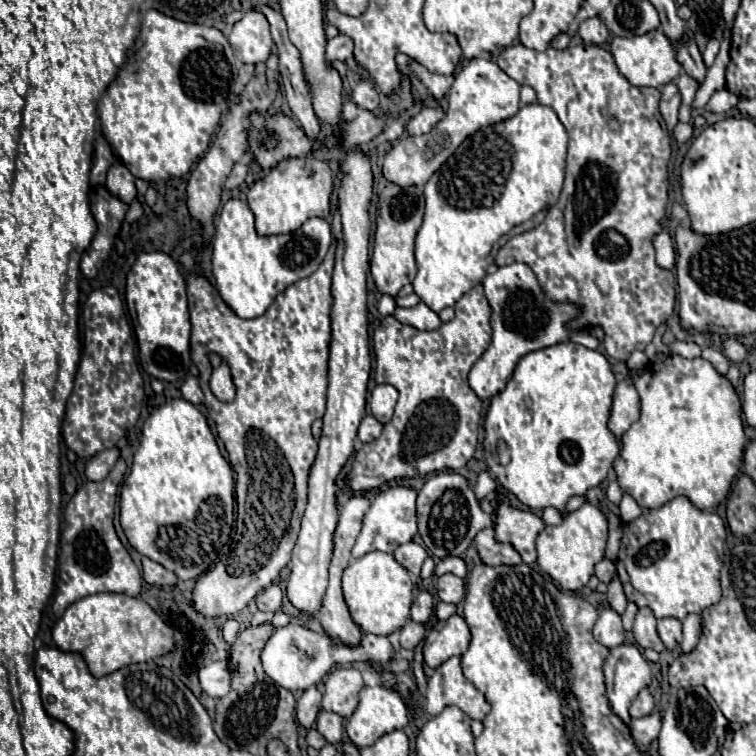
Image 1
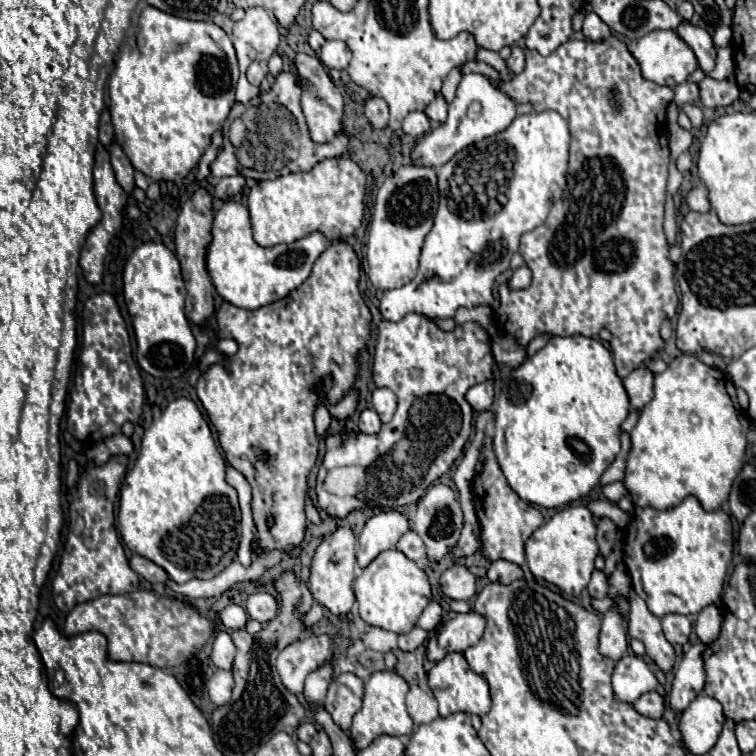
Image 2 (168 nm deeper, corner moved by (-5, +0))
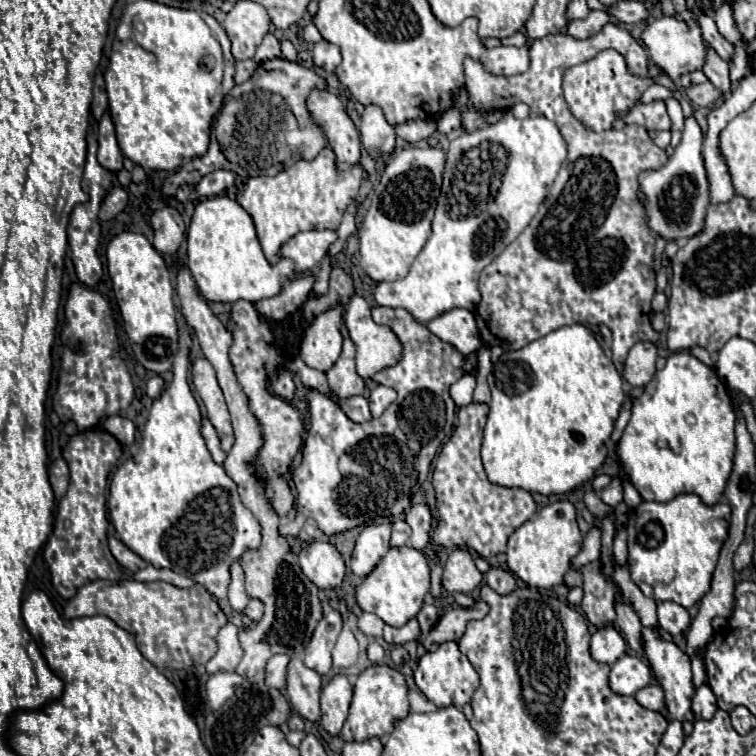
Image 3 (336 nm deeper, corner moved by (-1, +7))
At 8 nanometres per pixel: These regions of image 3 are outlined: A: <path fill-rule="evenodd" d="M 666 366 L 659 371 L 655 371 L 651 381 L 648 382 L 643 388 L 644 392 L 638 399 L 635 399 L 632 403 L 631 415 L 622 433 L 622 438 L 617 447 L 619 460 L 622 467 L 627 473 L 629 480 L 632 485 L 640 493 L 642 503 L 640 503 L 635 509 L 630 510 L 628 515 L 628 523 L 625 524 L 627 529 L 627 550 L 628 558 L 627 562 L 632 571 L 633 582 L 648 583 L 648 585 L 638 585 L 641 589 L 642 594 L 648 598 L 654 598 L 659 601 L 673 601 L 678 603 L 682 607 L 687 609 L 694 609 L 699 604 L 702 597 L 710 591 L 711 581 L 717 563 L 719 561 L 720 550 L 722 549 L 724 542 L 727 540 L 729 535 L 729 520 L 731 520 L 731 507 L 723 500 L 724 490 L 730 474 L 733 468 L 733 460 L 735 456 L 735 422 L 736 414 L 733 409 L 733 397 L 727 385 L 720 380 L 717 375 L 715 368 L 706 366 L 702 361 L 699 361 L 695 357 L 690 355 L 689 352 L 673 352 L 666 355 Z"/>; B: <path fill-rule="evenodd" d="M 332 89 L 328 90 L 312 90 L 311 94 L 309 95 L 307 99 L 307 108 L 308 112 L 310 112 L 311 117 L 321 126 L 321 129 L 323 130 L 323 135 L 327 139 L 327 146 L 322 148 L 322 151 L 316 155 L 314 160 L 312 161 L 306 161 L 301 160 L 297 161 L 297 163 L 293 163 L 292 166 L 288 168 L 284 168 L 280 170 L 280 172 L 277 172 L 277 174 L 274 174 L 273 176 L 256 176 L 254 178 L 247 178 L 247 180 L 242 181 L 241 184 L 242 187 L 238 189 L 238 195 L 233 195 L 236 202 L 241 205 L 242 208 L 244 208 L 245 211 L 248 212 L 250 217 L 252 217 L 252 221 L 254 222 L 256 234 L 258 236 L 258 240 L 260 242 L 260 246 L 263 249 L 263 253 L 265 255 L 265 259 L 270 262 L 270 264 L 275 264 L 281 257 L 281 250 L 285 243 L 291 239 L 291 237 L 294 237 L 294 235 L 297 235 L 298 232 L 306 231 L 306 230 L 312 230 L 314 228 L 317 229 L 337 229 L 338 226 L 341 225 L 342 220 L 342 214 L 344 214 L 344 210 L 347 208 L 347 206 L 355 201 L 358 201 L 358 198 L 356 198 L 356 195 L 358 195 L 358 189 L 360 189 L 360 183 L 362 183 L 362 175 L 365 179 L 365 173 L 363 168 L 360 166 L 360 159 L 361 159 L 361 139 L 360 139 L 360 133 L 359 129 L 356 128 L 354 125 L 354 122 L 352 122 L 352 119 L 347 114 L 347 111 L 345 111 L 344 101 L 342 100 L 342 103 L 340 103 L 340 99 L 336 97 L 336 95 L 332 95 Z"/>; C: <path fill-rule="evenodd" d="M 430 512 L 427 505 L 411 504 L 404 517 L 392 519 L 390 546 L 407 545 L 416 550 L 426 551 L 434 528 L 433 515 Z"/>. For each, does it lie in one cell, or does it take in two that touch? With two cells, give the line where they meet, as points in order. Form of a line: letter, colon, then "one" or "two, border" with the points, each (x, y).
A: two, border (722, 500), (707, 504), (697, 494), (684, 492), (669, 500), (644, 501)
B: two, border (328, 144), (333, 152), (335, 166), (339, 170), (346, 170), (351, 166), (359, 165)
C: two, border (404, 517), (403, 519), (410, 529), (407, 544)

